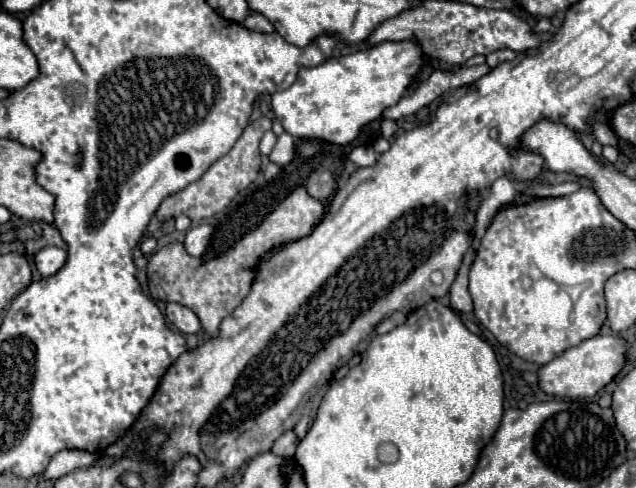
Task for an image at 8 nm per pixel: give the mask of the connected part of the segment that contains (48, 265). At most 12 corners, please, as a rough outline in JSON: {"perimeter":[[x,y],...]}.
{"perimeter":[[47,246],[35,254],[35,268],[51,276],[65,264],[63,248]]}

